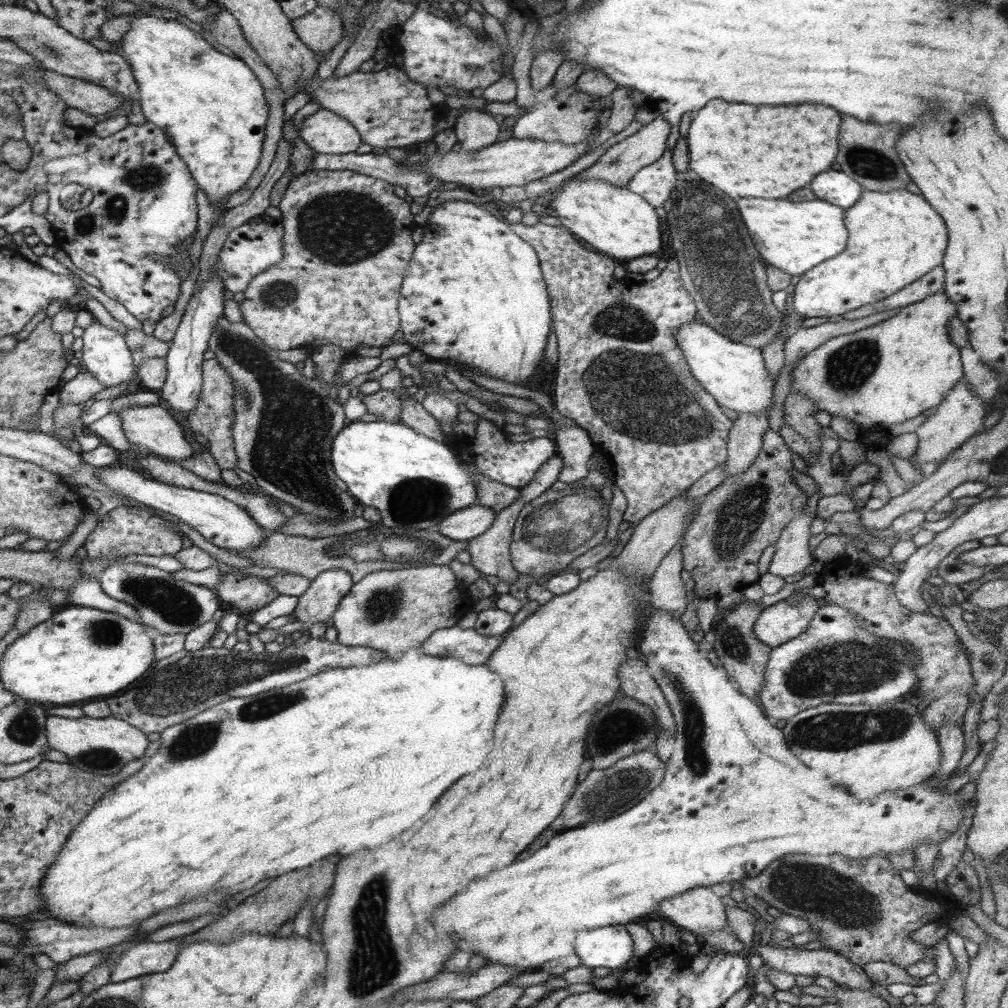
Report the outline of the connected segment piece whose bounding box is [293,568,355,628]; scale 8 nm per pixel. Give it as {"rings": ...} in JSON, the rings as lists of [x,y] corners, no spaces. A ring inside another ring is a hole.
{"rings":[[[341,568],[321,572],[311,582],[309,590],[299,598],[293,614],[299,622],[305,622],[307,628],[319,620],[325,624],[325,620],[339,608],[339,602],[349,594],[353,584],[353,576]]]}

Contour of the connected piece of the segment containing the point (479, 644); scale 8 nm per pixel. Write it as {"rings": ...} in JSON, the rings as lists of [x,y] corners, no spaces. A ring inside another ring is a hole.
{"rings":[[[457,626],[437,630],[425,640],[421,650],[429,656],[447,656],[465,660],[465,664],[483,664],[503,642],[503,636],[481,636],[473,628],[461,630]]]}

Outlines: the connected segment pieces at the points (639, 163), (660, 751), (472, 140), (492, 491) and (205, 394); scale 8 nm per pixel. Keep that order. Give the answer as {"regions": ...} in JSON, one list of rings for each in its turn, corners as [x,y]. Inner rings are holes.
{"regions":[[[[657,116],[651,120],[651,124],[645,124],[641,126],[635,134],[627,136],[625,140],[613,144],[611,148],[607,148],[603,152],[603,156],[599,156],[599,160],[589,166],[587,170],[583,170],[581,174],[577,174],[575,178],[601,178],[613,186],[627,186],[629,180],[637,174],[637,170],[657,162],[663,154],[665,154],[665,140],[669,136],[669,130],[671,130],[671,122],[667,122],[663,116]]],[[[627,658],[617,668],[617,680],[619,680],[619,686],[621,686],[625,696],[631,696],[637,702],[643,702],[649,708],[653,708],[653,714],[657,716],[659,724],[665,728],[665,734],[659,734],[653,752],[663,762],[667,762],[673,754],[673,748],[675,748],[673,746],[673,742],[675,742],[675,738],[673,738],[675,736],[675,720],[673,720],[671,710],[669,710],[669,704],[665,702],[663,692],[659,690],[653,676],[647,672],[645,662],[641,662],[639,658],[637,660]]],[[[461,110],[463,112],[457,120],[451,122],[451,126],[463,152],[479,152],[483,148],[489,148],[491,144],[497,144],[497,134],[501,126],[495,124],[493,116],[477,110]]],[[[479,480],[477,498],[479,498],[479,506],[499,514],[501,510],[507,510],[513,504],[517,504],[517,500],[521,498],[521,490],[515,490],[511,486],[501,486],[499,482],[493,480]]],[[[215,358],[205,360],[203,364],[203,384],[201,384],[201,396],[197,396],[197,404],[193,412],[185,416],[185,426],[187,432],[191,434],[201,434],[207,444],[209,444],[209,454],[215,458],[217,466],[233,470],[237,466],[237,442],[233,442],[233,424],[235,416],[233,406],[235,406],[235,396],[237,396],[237,386],[233,386],[233,378],[225,372],[225,366],[217,362]]]]}

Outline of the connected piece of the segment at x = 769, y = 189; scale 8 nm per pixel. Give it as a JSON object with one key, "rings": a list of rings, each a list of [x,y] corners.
{"rings":[[[709,100],[701,110],[695,112],[695,118],[689,124],[689,132],[687,132],[687,150],[689,150],[689,170],[693,170],[703,182],[723,190],[731,200],[737,198],[749,198],[749,196],[757,196],[757,198],[785,198],[787,194],[791,194],[797,188],[803,188],[809,184],[809,180],[817,174],[827,170],[833,160],[835,160],[835,152],[837,152],[837,130],[839,130],[839,116],[833,108],[827,108],[823,104],[799,104],[799,106],[749,106],[749,104],[731,104],[725,100]]]}

